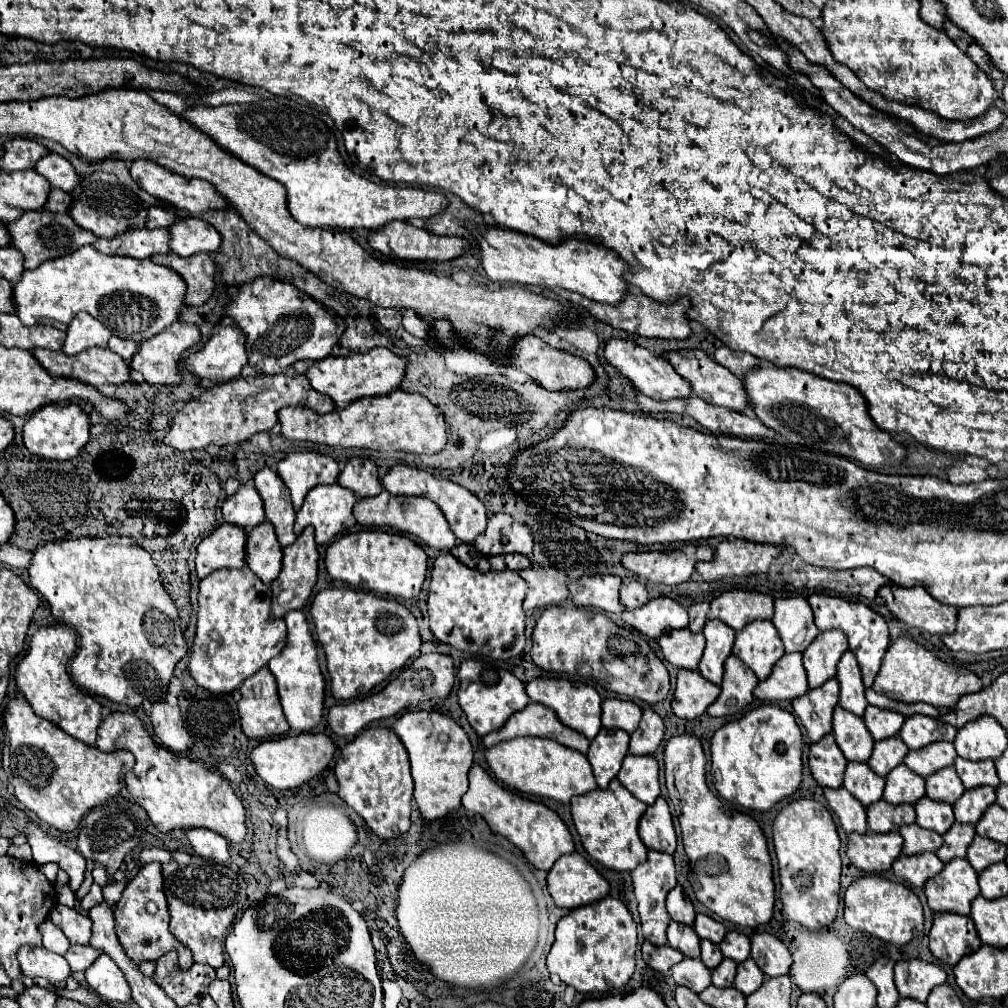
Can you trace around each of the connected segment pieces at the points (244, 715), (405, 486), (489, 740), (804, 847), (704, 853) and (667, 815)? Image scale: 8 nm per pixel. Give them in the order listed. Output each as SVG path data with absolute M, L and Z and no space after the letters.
M267 666L247 678L239 692L239 718L247 738L267 738L289 732L287 720L283 718L283 710L279 706L279 696L275 694L275 678Z
M397 464L393 466L385 478L381 480L383 488L391 494L391 496L425 496L429 500L433 500L441 512L445 514L453 534L465 542L465 544L473 544L475 538L479 534L483 534L485 530L485 524L487 524L487 514L485 514L485 506L483 502L473 496L467 488L451 482L451 480L445 480L445 478L437 478L425 470L419 470L419 468L411 468L411 466L403 466L403 464Z
M535 702L527 704L527 708L523 708L521 712L513 714L505 724L503 728L499 730L493 730L489 732L485 738L483 738L483 744L487 748L495 746L497 742L503 742L503 740L511 740L511 738L517 738L517 736L539 736L539 738L549 738L549 740L555 740L567 748L573 748L581 754L585 754L589 750L589 740L563 726L557 718L555 718L555 712L549 710L547 706L539 706Z
M807 798L789 802L773 822L773 844L779 860L779 896L785 914L809 930L831 926L839 906L841 840L827 808Z
M683 734L673 736L665 744L665 784L669 798L675 806L685 854L689 858L691 866L691 886L695 890L697 900L709 908L713 914L717 914L721 920L733 922L741 928L755 928L761 924L767 924L773 916L773 904L775 904L775 884L773 884L773 870L771 870L771 856L767 850L767 840L759 828L759 824L743 814L737 812L737 816L727 816L723 812L721 800L709 790L705 780L705 752L701 748L701 742L695 736Z
M659 796L639 820L639 836L649 850L673 854L675 852L675 828L667 802Z

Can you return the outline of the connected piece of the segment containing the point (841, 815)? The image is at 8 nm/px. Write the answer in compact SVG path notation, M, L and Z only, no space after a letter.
M825 788L825 800L829 802L831 810L837 814L841 826L845 832L867 832L867 818L865 818L865 806L857 802L845 788Z

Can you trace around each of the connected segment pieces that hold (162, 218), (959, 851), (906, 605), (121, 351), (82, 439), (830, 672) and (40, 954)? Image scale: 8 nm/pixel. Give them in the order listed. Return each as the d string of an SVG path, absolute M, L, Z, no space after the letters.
M149 206L147 208L147 228L167 228L175 222L175 214L169 210L163 210L159 206Z
M955 822L955 826L951 826L951 830L943 836L945 842L935 854L939 856L941 862L951 862L953 858L965 858L973 838L975 838L975 826L963 826Z
M891 584L891 596L885 600L891 614L909 626L923 628L929 634L943 636L955 630L957 608L935 602L921 586L903 588Z
M111 336L109 344L107 344L109 350L113 350L115 354L119 354L125 362L129 362L129 358L137 352L137 344L135 342L129 342L129 340L121 340L117 336Z
M49 404L37 410L23 426L23 442L35 456L47 460L71 460L89 440L89 416L79 404Z
M841 630L821 632L803 652L803 664L809 676L809 688L819 688L837 674L837 662L849 648Z
M21 946L17 950L17 960L21 964L21 970L25 976L41 976L47 978L51 984L61 986L65 978L71 974L69 964L63 956L49 952L43 946L31 948L31 946Z

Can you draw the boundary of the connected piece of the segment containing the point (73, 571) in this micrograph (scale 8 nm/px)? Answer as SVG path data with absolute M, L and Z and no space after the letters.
M127 536L45 542L33 550L27 570L31 586L45 596L53 618L59 624L75 628L79 634L79 649L70 663L70 675L76 684L87 692L131 708L139 708L143 700L163 700L163 694L173 678L175 664L187 654L187 644L181 632L177 608L159 580L157 566L143 548Z

